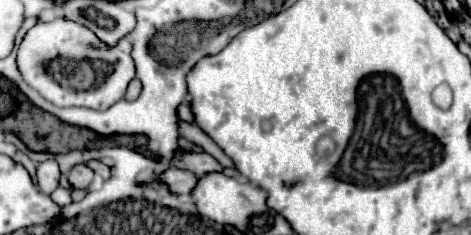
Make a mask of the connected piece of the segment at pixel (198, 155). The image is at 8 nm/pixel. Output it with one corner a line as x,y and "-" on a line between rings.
177,150
173,160
171,160
171,166
177,166
177,168
183,168
183,170
191,170
193,174
207,174
207,172
221,172
223,166
207,152
185,152
185,150

